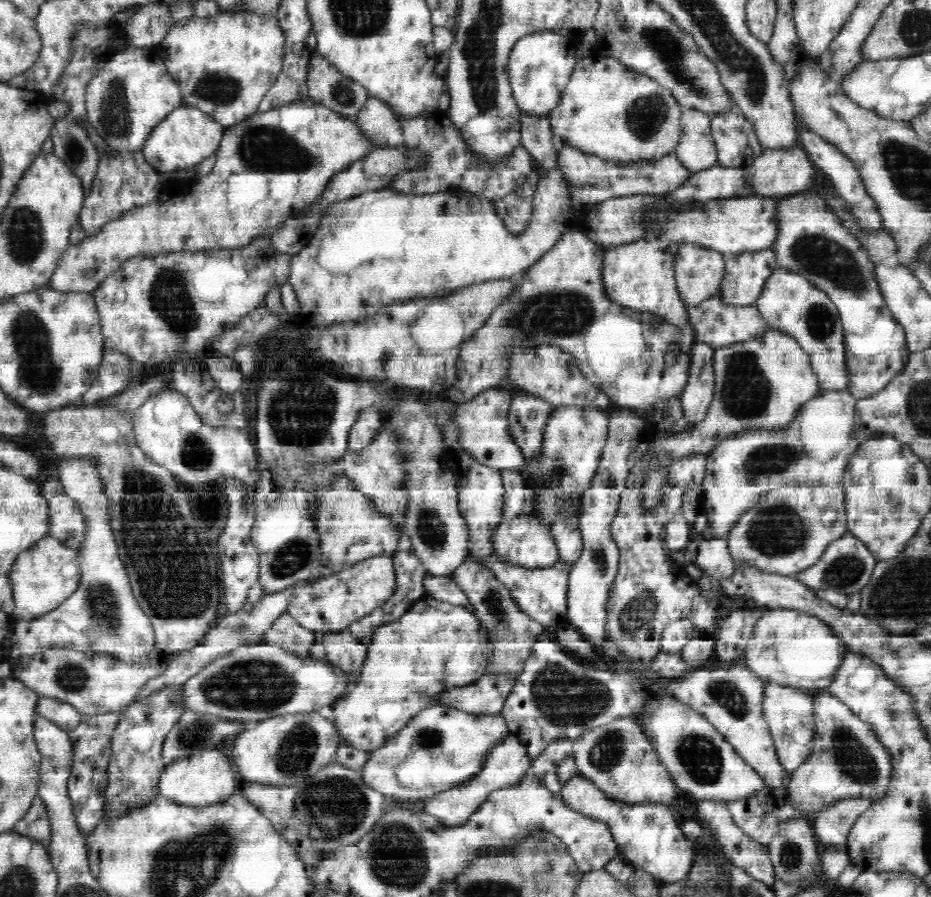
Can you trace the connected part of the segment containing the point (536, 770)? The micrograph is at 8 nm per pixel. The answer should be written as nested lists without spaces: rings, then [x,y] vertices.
[[[558,739],[548,744],[546,748],[536,757],[536,760],[532,762],[532,774],[536,775],[536,778],[540,779],[540,782],[554,795],[558,795],[561,792],[562,782],[558,777],[559,764],[567,756],[572,756],[572,739]]]

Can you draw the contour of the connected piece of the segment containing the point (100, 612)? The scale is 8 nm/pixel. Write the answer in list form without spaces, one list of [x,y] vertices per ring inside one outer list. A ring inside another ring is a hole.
[[[91,458],[60,459],[57,468],[59,470],[57,476],[62,483],[64,493],[79,504],[86,523],[84,540],[81,541],[80,548],[77,549],[81,562],[80,586],[58,608],[47,612],[46,615],[39,616],[32,622],[15,622],[9,662],[20,664],[25,657],[32,656],[36,652],[44,652],[46,648],[70,648],[82,652],[104,653],[125,663],[143,663],[146,660],[146,654],[152,652],[154,644],[156,644],[154,629],[146,613],[138,608],[138,602],[136,602],[130,588],[127,569],[124,568],[123,561],[120,562],[115,535],[109,525],[110,501],[102,493],[104,486],[99,479],[95,462]]]

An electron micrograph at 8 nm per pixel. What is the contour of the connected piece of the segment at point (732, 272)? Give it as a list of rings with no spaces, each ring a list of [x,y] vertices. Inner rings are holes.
[[[771,249],[729,254],[720,292],[727,304],[755,304],[777,262]]]

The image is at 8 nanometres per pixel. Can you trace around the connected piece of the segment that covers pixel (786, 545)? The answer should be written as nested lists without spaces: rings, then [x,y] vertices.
[[[788,484],[788,486],[765,493],[754,507],[749,508],[739,517],[726,539],[737,568],[739,564],[748,564],[760,572],[790,576],[806,571],[808,567],[818,562],[823,552],[827,550],[827,546],[846,532],[847,512],[845,511],[844,488],[822,486],[822,490],[817,490],[816,486],[810,486],[810,484],[798,484],[798,486]]]

